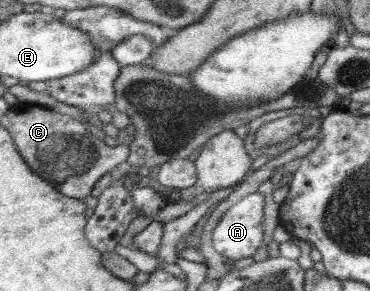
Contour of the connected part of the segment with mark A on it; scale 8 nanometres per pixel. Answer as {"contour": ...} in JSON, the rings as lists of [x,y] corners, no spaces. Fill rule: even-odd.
{"contour":[[[249,193],[218,219],[211,231],[212,248],[223,257],[251,257],[263,241],[263,195]]]}

